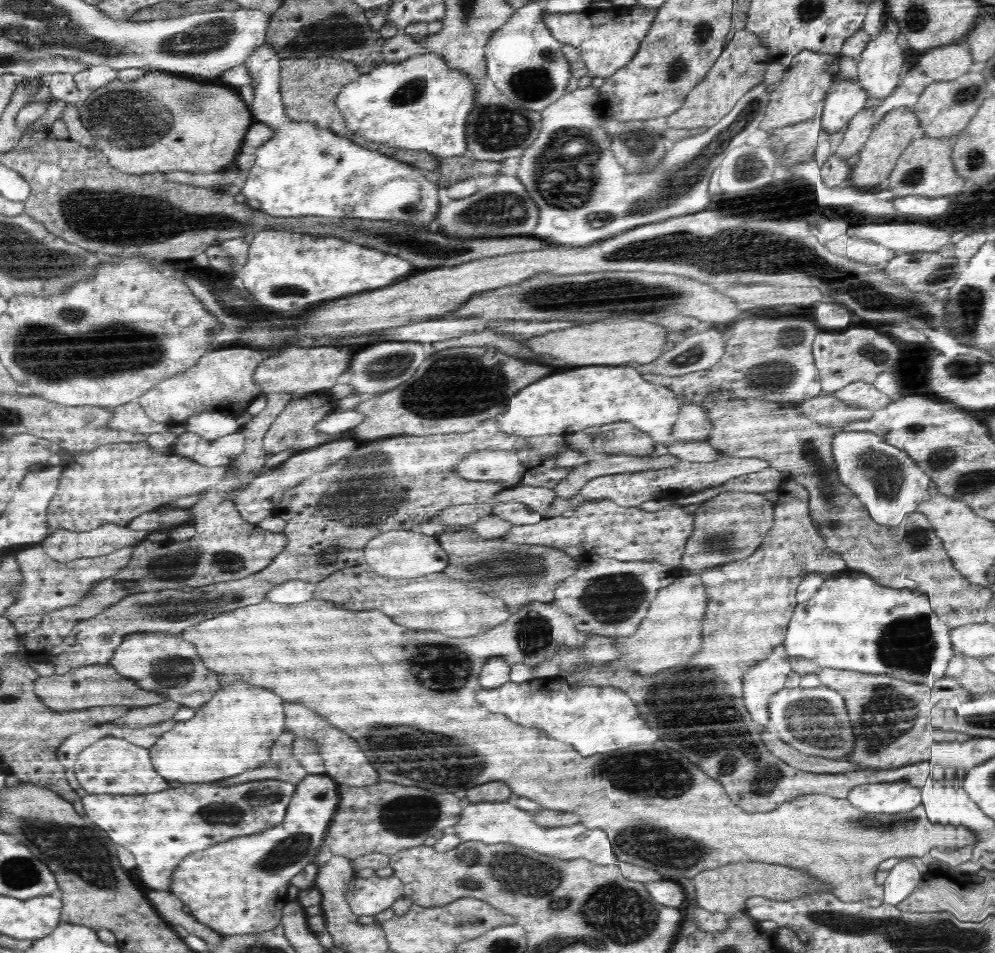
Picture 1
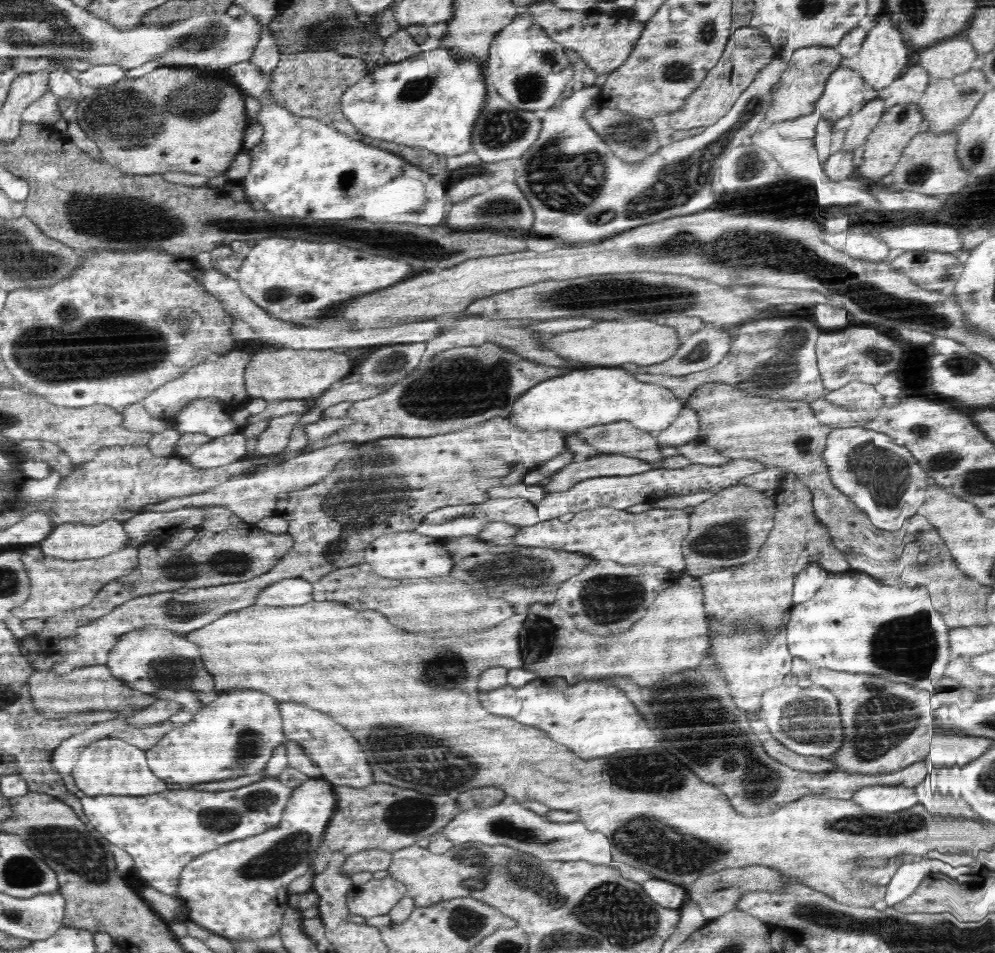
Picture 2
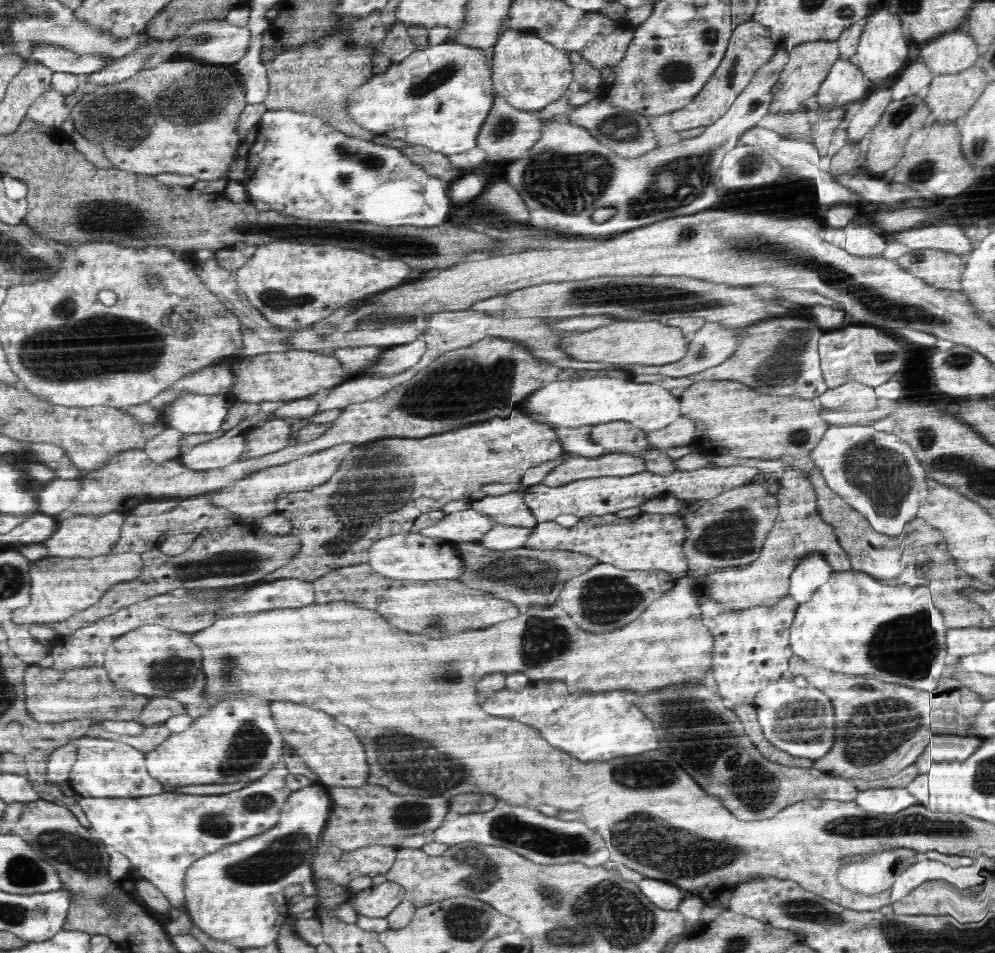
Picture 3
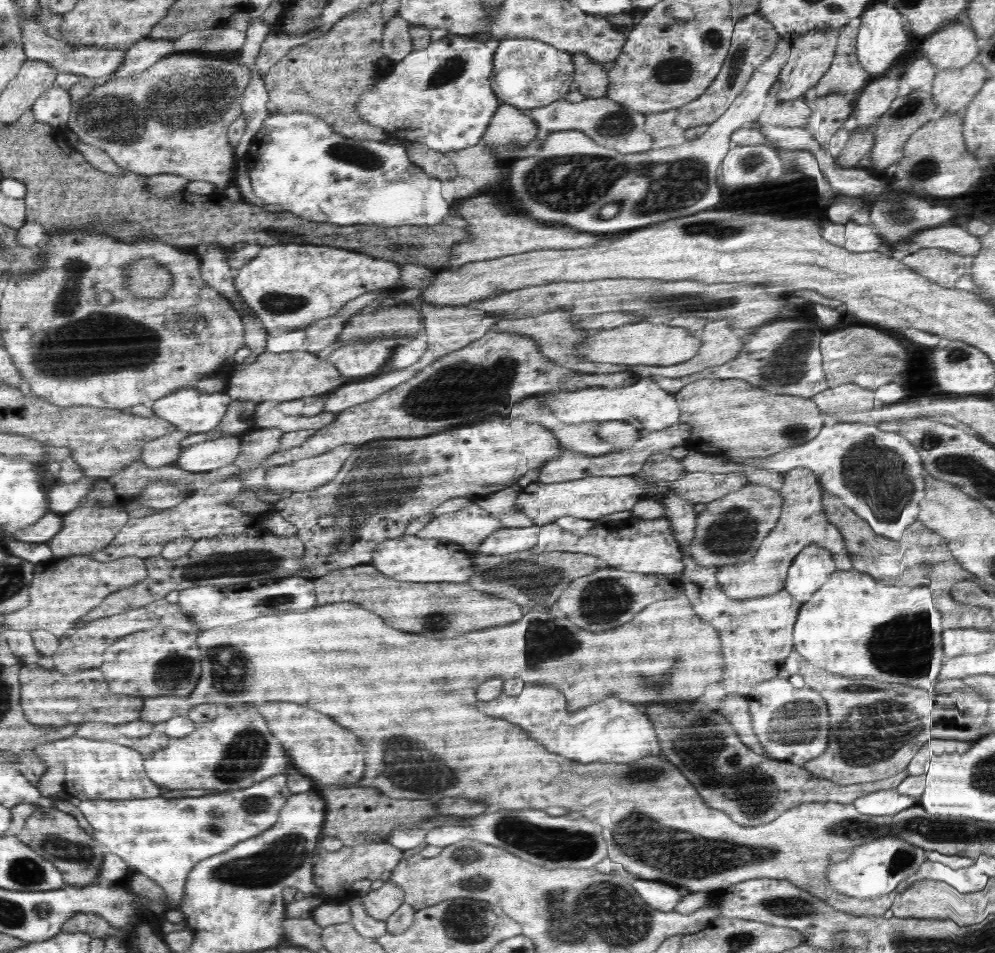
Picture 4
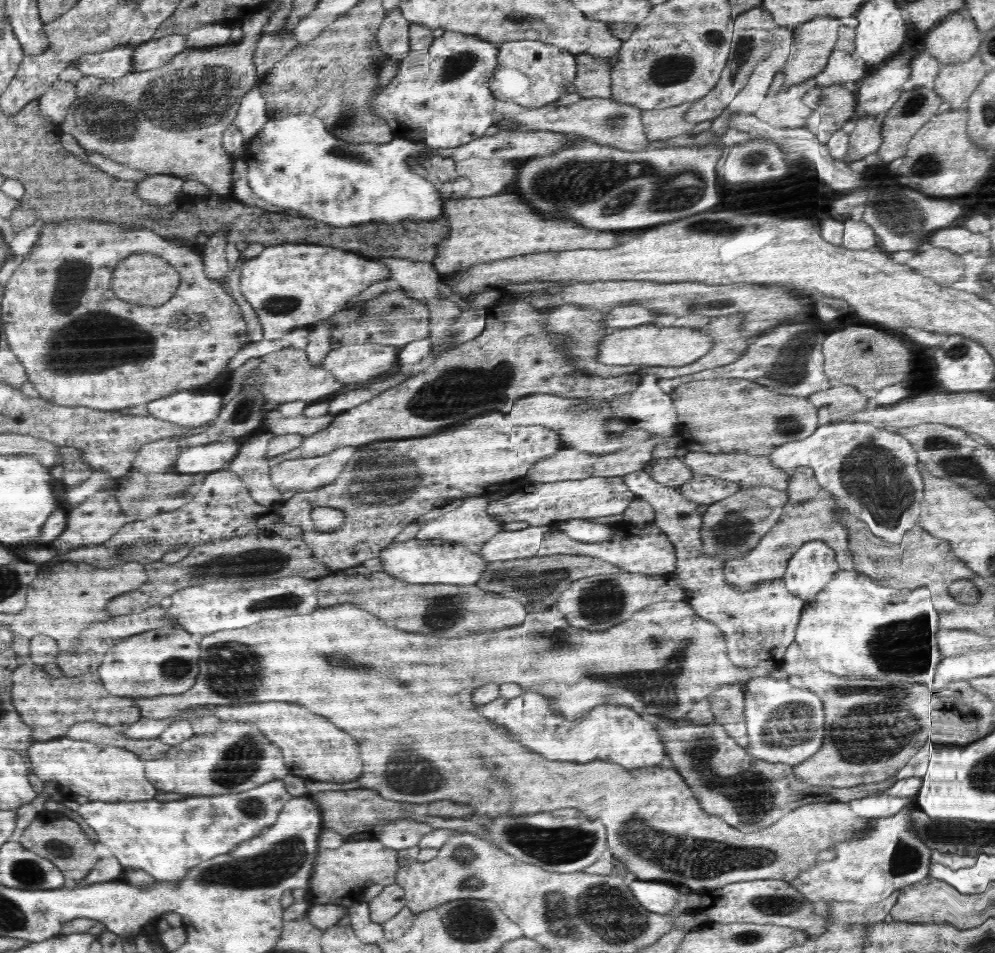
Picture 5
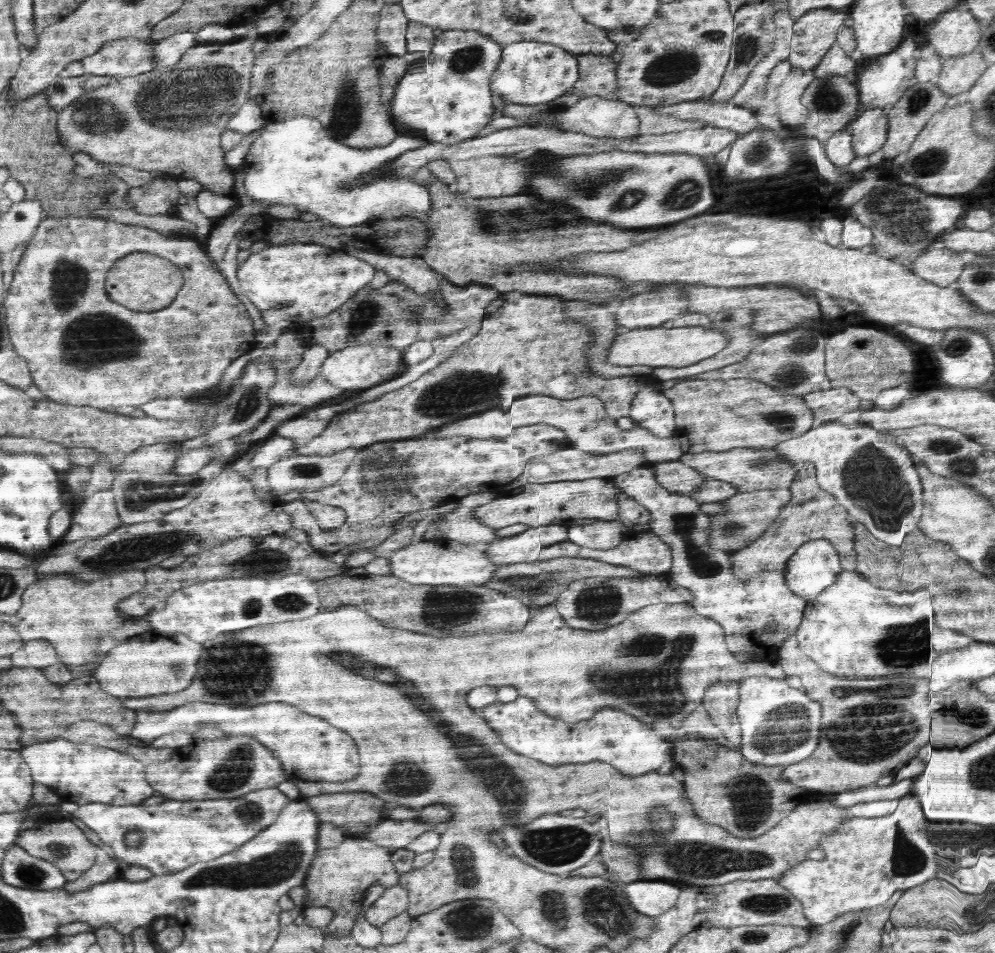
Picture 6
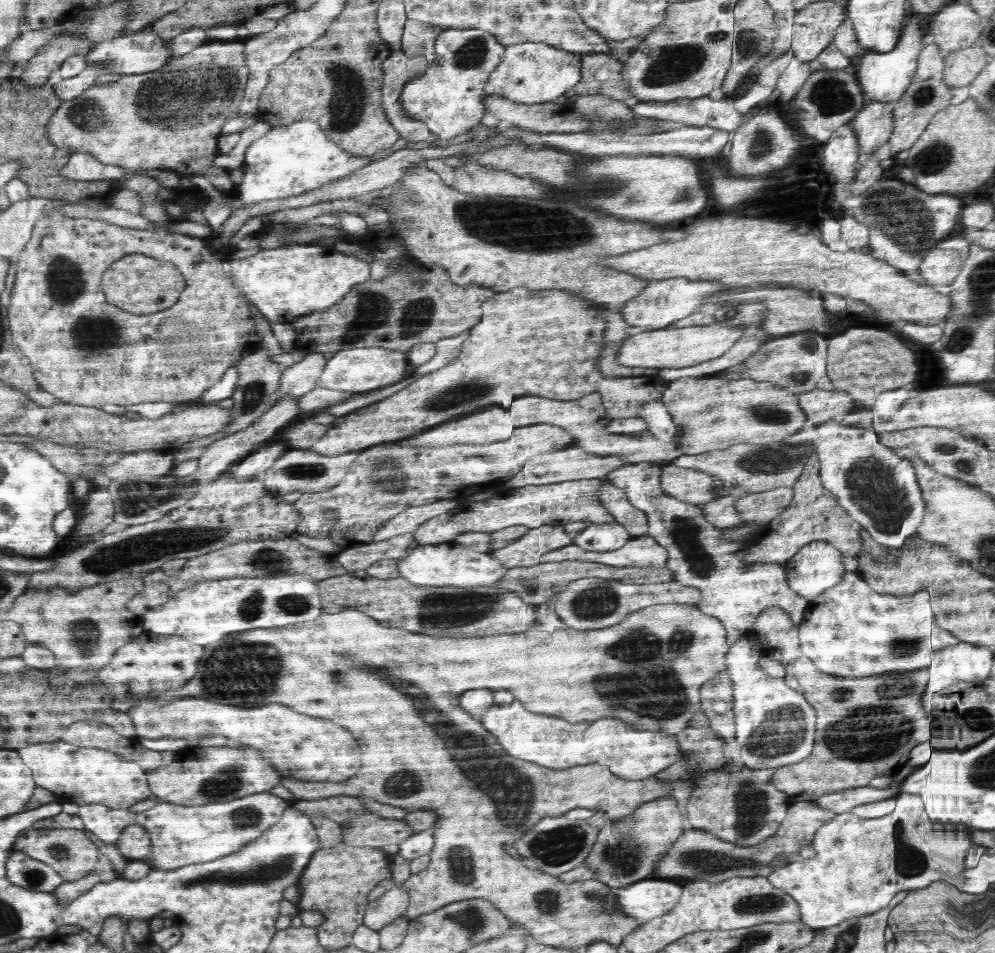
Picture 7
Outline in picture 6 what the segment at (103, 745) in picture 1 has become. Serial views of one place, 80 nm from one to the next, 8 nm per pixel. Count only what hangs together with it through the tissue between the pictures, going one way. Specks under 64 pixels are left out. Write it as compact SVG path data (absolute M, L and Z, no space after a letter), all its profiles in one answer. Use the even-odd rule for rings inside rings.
M49 740L25 745L19 753L31 769L33 782L49 787L52 794L56 792L60 796L60 800L70 800L79 806L89 803L136 805L136 802L154 794L144 778L144 766L132 756L110 748L94 748L68 740Z

